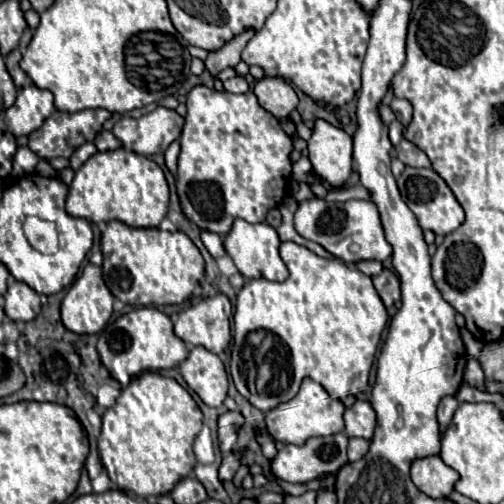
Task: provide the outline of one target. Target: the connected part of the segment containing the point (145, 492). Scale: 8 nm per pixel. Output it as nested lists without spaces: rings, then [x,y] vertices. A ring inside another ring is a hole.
[[[146,371],[122,389],[114,407],[106,409],[98,437],[100,459],[122,491],[132,491],[138,497],[168,495],[196,465],[192,443],[200,429],[202,411],[192,395],[174,379]]]

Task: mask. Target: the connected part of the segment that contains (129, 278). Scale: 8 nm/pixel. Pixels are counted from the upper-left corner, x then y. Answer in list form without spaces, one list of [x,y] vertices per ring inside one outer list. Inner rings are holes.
[[[110,221],[102,233],[100,250],[104,253],[102,277],[110,293],[126,305],[180,305],[204,277],[204,259],[198,247],[182,231],[132,229],[120,221]]]

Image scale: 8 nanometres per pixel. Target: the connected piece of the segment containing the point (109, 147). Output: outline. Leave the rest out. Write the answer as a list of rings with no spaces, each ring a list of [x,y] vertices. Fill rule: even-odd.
[[[102,131],[102,133],[94,139],[94,145],[98,147],[98,151],[114,151],[114,149],[122,147],[122,143],[120,143],[110,131]]]

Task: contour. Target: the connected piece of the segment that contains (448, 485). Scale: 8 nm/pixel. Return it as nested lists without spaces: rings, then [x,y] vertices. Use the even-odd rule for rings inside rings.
[[[432,455],[424,459],[414,459],[410,467],[410,477],[422,493],[438,499],[452,493],[454,483],[460,475],[452,467],[448,467],[438,455]]]

